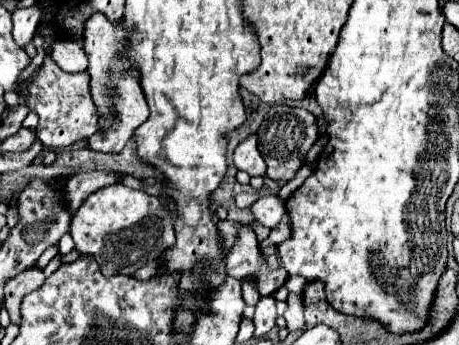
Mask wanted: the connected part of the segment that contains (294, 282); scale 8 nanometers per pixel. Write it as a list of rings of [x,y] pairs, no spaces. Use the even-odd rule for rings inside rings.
[[[290,276],[288,282],[286,282],[286,288],[294,294],[302,294],[304,292],[304,286],[308,284],[308,280],[304,276]]]

